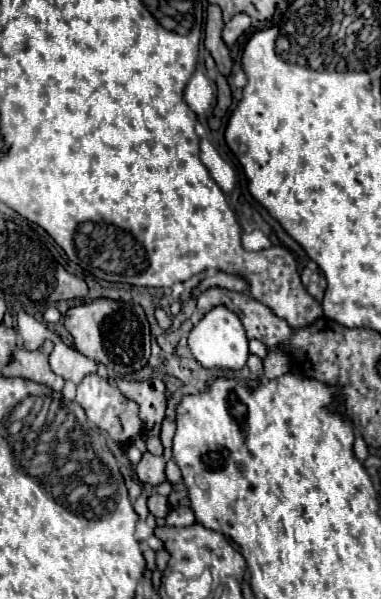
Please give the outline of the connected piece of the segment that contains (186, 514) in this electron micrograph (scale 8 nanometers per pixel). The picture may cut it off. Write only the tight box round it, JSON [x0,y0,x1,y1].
[165,506,195,526]

